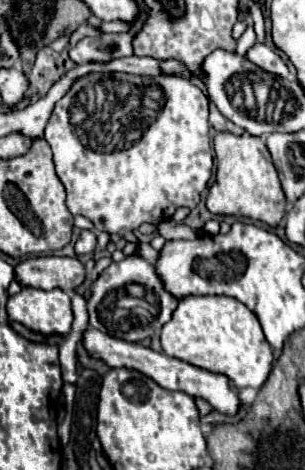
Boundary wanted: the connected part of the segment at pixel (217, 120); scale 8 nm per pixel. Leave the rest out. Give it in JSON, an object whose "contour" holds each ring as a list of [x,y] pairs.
{"contour":[[[210,101],[210,125],[212,125],[216,131],[230,131],[230,133],[234,133],[234,135],[244,135],[242,127],[230,123],[230,119],[226,119],[212,101]]]}

